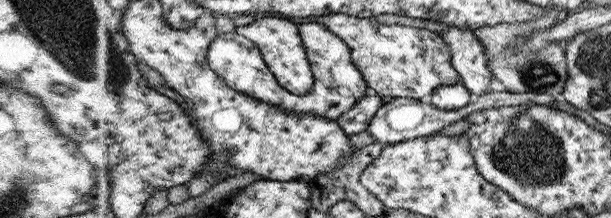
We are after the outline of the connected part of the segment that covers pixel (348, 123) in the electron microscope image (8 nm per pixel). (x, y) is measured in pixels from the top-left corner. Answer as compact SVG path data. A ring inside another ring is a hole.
M370 91L362 96L353 106L338 120L345 129L346 134L359 134L365 132L371 124L371 120L376 116L377 110L384 105L386 99Z

